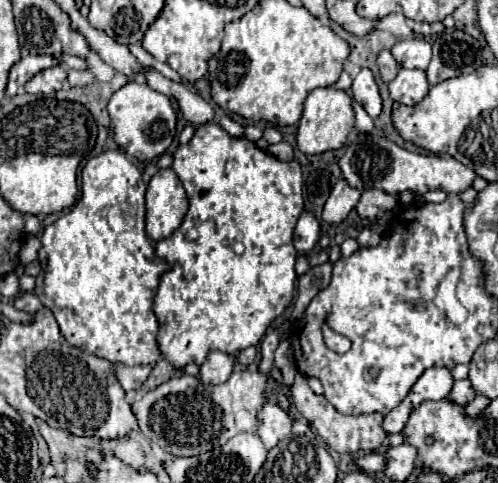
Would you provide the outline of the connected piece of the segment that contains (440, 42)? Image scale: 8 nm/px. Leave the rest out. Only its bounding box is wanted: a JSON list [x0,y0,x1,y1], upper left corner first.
[426,30,480,86]

